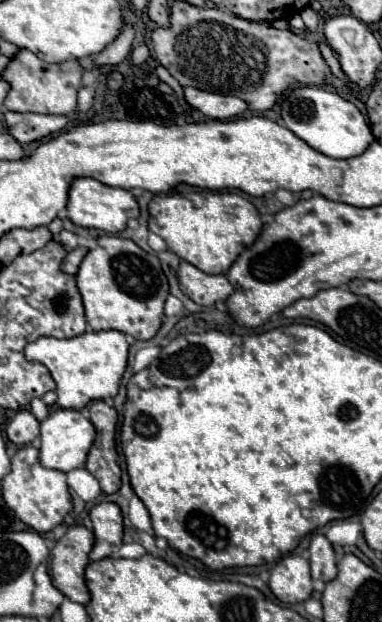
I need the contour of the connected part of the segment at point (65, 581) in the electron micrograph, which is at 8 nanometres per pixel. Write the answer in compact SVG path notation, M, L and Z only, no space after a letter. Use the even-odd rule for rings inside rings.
M69 526L63 538L57 540L51 550L51 582L77 604L89 602L89 590L85 586L85 566L89 564L89 552L93 548L93 532L85 526Z

